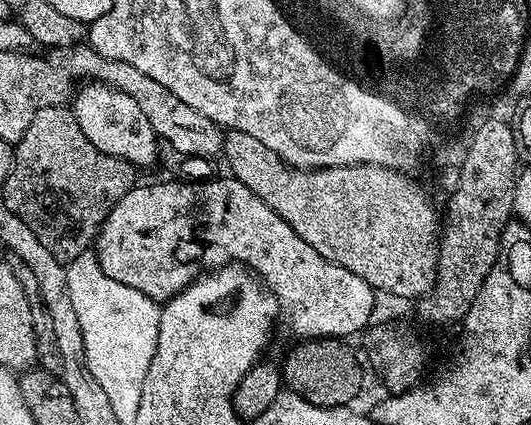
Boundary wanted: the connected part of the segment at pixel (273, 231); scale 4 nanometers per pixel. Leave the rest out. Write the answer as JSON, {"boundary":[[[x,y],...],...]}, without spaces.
{"boundary":[[[215,177],[201,181],[177,181],[178,183],[150,183],[147,187],[135,185],[124,197],[120,197],[120,201],[111,209],[108,217],[102,222],[101,229],[98,230],[96,254],[100,261],[100,267],[104,269],[104,273],[108,277],[112,277],[112,281],[120,281],[124,285],[132,285],[132,289],[140,289],[140,293],[144,293],[148,297],[165,301],[178,295],[207,269],[224,267],[227,263],[237,261],[249,268],[251,272],[257,273],[262,282],[270,288],[278,302],[281,322],[286,322],[287,329],[292,334],[298,335],[294,337],[299,340],[350,337],[346,335],[356,334],[355,336],[357,336],[359,333],[365,332],[375,318],[373,315],[376,292],[373,287],[368,285],[368,281],[364,281],[364,277],[356,277],[356,273],[350,273],[348,269],[344,269],[340,265],[320,257],[320,253],[316,253],[316,249],[312,249],[312,245],[308,245],[308,241],[304,241],[296,234],[292,229],[292,225],[288,225],[288,221],[284,221],[271,207],[264,205],[264,201],[260,201],[260,197],[256,197],[256,193],[252,193],[252,189],[248,189],[248,185],[244,185],[239,179],[233,177],[225,178]]]}

